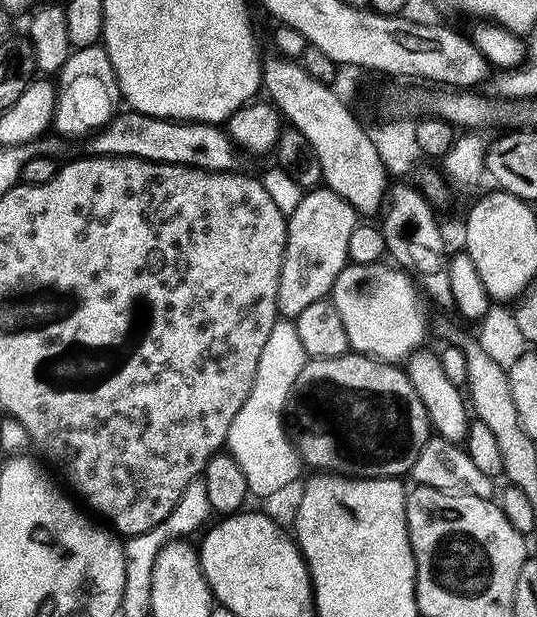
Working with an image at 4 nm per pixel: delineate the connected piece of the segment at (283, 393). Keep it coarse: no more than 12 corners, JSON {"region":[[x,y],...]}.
{"region":[[278,320],[228,453],[250,495],[277,494],[303,470],[287,407],[306,361]]}

